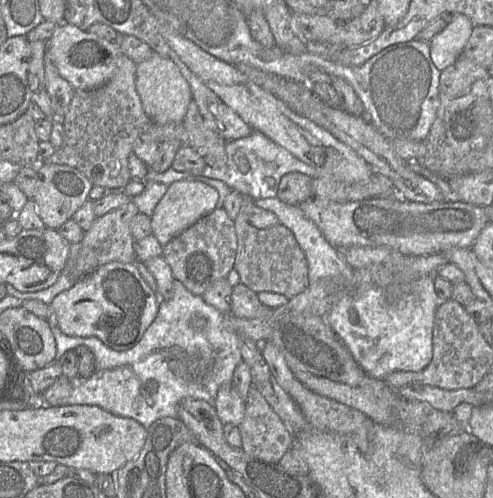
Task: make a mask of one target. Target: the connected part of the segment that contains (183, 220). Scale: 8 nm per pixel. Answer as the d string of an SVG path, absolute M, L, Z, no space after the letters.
M188 179L173 182L151 216L152 235L164 247L174 237L216 209L218 198L218 191L205 182Z

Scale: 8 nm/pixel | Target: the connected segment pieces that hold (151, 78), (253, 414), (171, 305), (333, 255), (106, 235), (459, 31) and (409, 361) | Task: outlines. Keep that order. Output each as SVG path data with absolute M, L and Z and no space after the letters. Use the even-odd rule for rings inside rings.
M155 52L149 59L137 64L136 90L145 113L156 125L182 122L192 100L190 86L176 64Z
M253 386L248 391L244 419L238 428L241 448L264 462L278 463L293 445L294 438L280 417Z
M174 278L173 295L168 300L160 300L157 316L144 332L140 341L128 350L118 351L105 345L97 337L76 337L64 334L53 320L48 320L56 341L56 360L68 350L80 345L88 347L95 356L96 368L85 380L78 377L73 392L66 405L96 405L120 417L135 419L146 429L162 417L178 417L178 405L187 398L201 399L213 403L219 388L232 382L237 365L242 362L239 335L223 327L225 314L207 304L202 296L192 294ZM202 315L207 323L203 329L194 328L191 318Z
M278 198L258 199L254 200L254 204L257 207L273 212L278 217L279 223L292 231L307 259L309 284L324 278L341 279L350 275L354 268L345 261L341 250L326 240L318 226L304 214L300 207L288 205Z
M130 201L94 220L91 227L84 232L80 242L79 252L72 269L74 279L81 279L110 262L136 263L138 261L133 249L134 239L130 229L131 220L138 212L136 205Z
M451 14L449 24L429 42L433 64L443 71L463 54L474 24L463 14Z
M425 276L408 285L365 287L341 295L325 315L325 319L350 351L358 366L371 378L384 380L395 371L418 372L426 368L433 356L433 327L438 307L446 300L435 292L434 276Z

